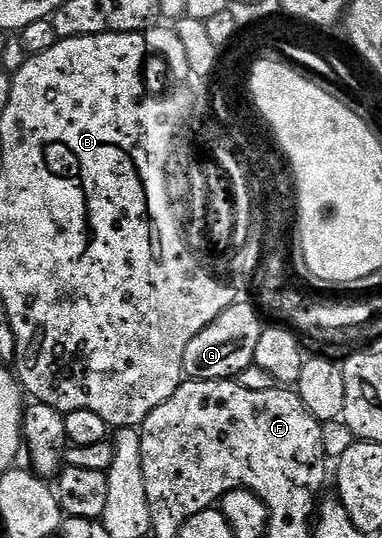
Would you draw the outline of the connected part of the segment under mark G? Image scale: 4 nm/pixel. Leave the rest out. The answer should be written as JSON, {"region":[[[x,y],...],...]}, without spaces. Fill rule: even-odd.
{"region":[[[234,302],[227,310],[223,310],[223,314],[219,314],[219,318],[215,318],[215,322],[211,322],[211,326],[199,330],[199,334],[191,338],[191,343],[187,345],[183,354],[183,366],[188,379],[232,380],[252,366],[255,346],[259,346],[263,321],[262,313],[252,303],[249,304]]]}

